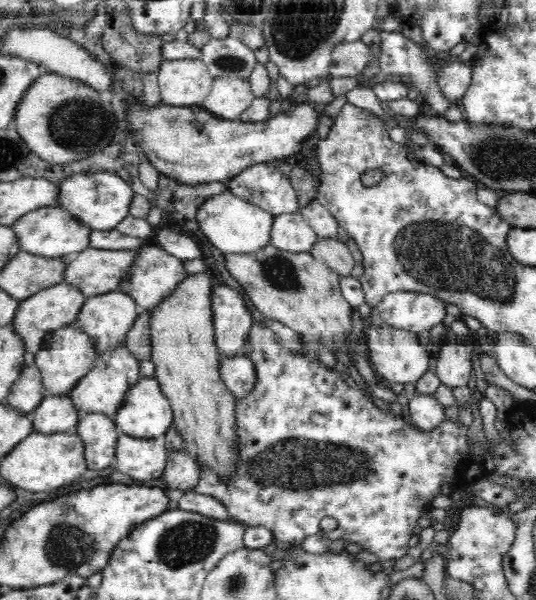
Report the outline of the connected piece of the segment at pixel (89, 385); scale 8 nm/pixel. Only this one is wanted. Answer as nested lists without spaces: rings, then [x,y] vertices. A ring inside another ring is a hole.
[[[122,345],[112,351],[101,353],[96,359],[94,368],[87,372],[66,395],[73,401],[80,414],[98,412],[114,420],[118,408],[124,404],[125,394],[142,378],[139,368],[140,360]]]

